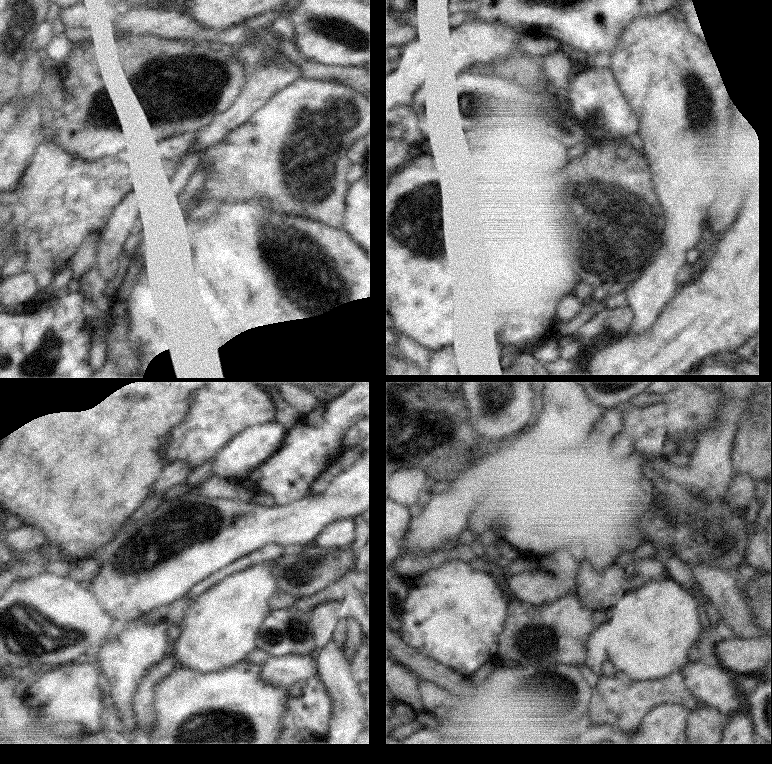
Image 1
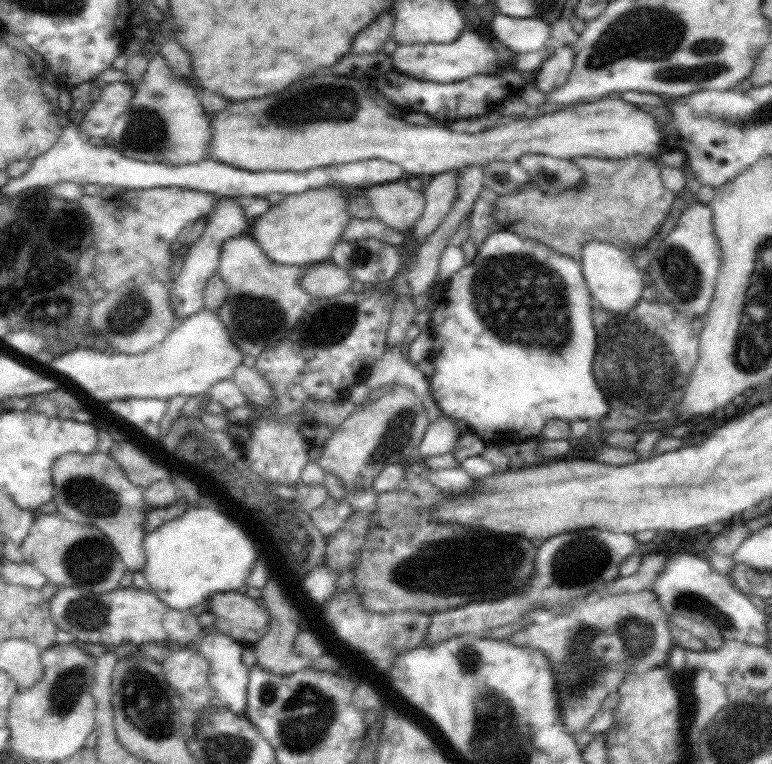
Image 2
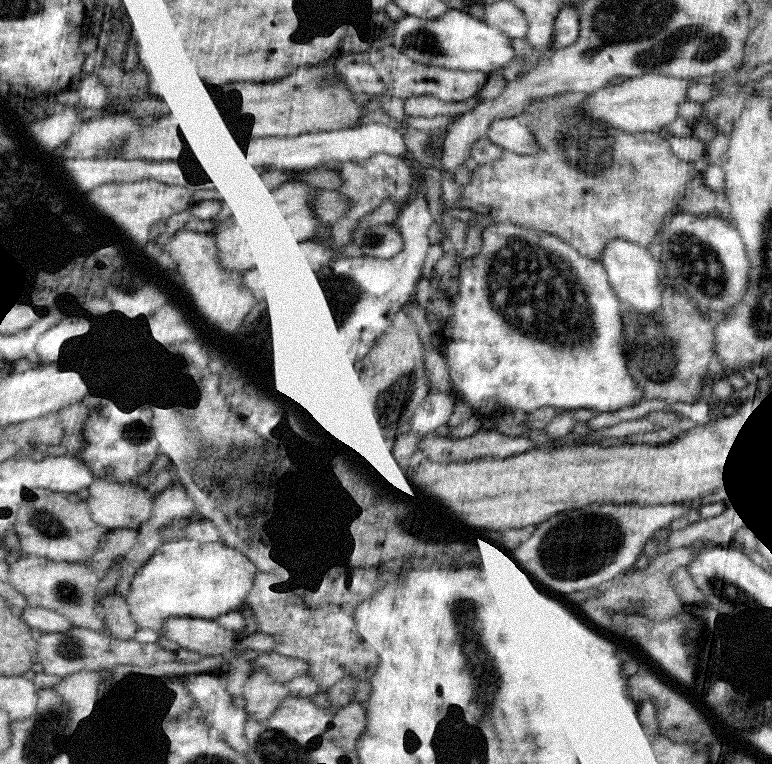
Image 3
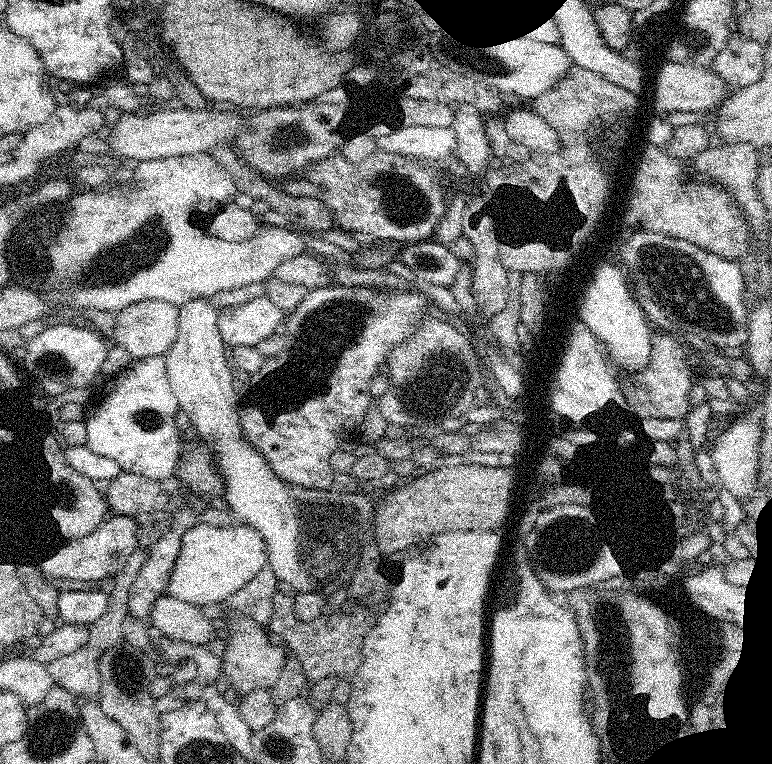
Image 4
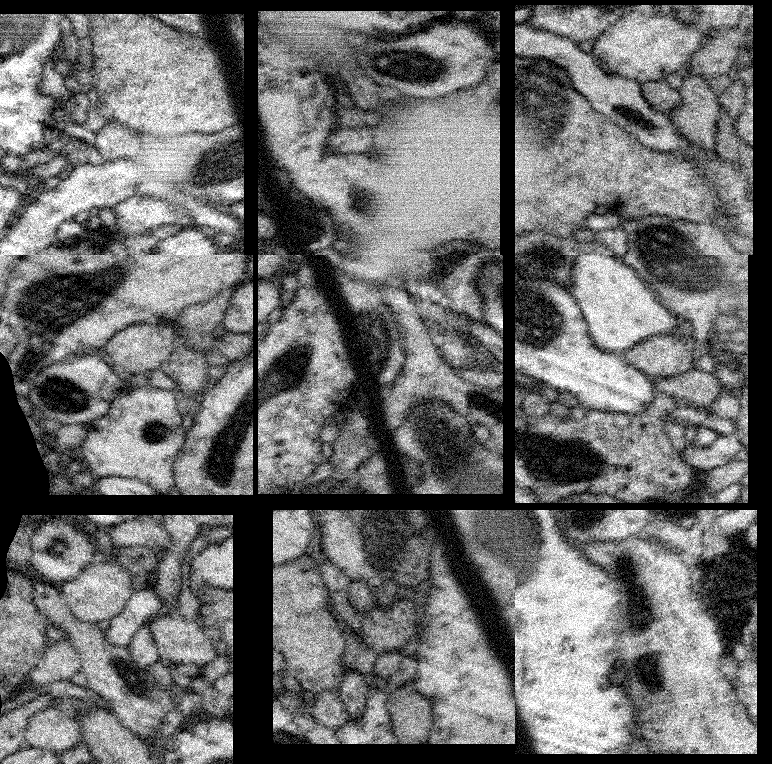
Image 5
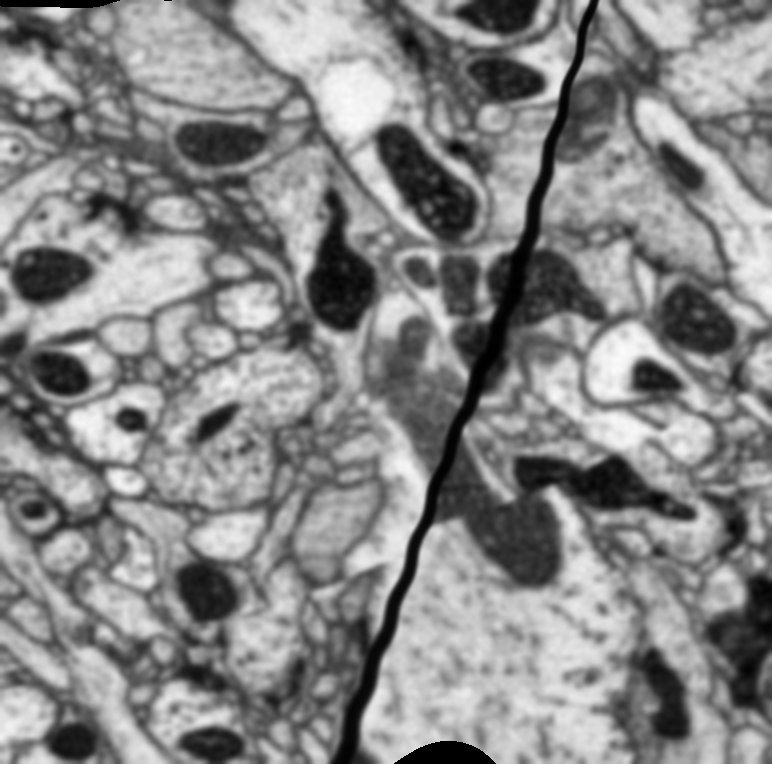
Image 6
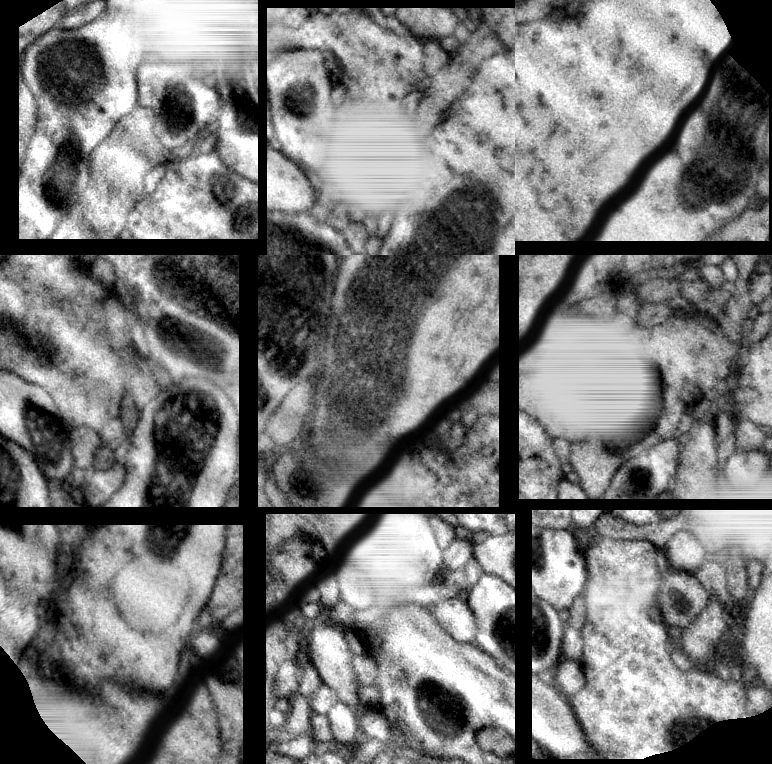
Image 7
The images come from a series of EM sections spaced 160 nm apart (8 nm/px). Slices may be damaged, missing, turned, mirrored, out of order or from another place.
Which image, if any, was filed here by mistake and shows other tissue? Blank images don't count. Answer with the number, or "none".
none

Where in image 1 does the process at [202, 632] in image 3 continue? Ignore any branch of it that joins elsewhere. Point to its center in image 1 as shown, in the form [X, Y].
[749, 656]

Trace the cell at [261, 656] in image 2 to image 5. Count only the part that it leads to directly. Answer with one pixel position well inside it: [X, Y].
[329, 710]

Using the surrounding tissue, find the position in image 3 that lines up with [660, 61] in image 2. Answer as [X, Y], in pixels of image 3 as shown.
[652, 47]

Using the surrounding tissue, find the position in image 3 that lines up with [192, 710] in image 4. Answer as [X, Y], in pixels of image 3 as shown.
[188, 717]

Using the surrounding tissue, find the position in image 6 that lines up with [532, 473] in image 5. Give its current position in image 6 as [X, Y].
[566, 489]

